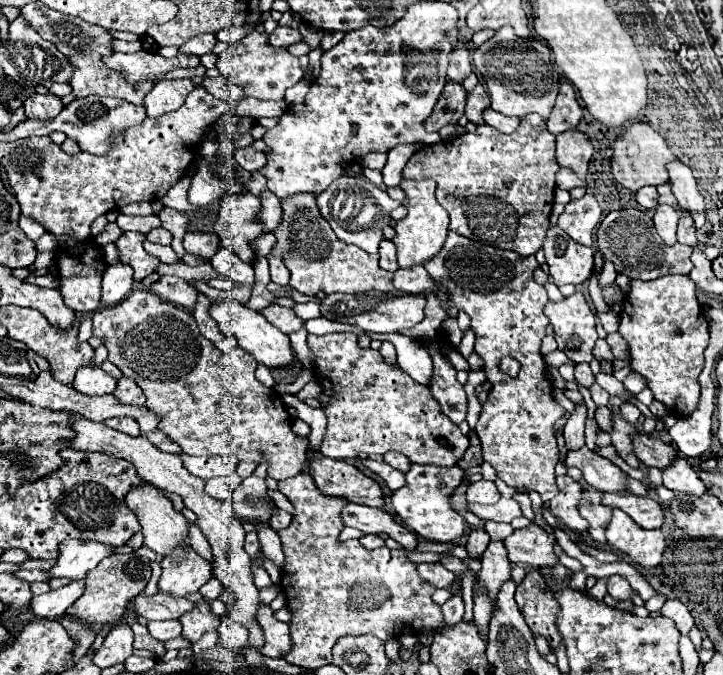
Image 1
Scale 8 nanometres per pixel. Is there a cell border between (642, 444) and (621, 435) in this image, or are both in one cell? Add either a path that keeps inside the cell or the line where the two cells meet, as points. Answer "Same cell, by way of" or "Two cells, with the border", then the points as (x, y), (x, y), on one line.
Two cells, with the border (640, 429), (638, 433), (633, 434), (632, 445), (634, 453), (639, 457), (639, 460), (642, 462), (642, 466)

